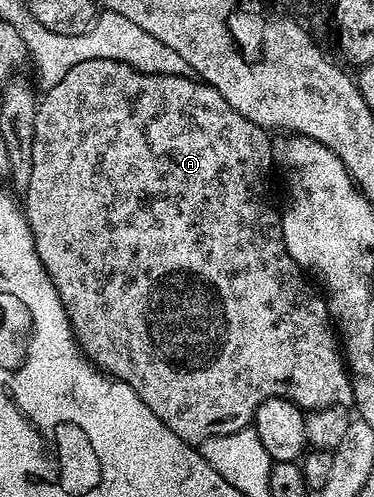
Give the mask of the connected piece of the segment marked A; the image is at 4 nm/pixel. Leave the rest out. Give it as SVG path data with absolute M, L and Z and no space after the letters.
M103 58L91 59L89 62L79 63L78 66L67 71L67 75L60 79L55 87L44 90L37 106L35 139L31 143L31 183L27 183L27 191L23 195L23 208L27 223L31 227L31 235L35 239L35 251L39 255L39 263L43 263L43 267L63 303L69 326L73 328L73 337L77 341L77 346L81 348L82 354L88 357L102 373L112 377L114 381L122 381L136 391L139 399L143 399L143 403L147 407L151 407L153 414L164 425L171 427L171 431L175 431L175 435L179 435L179 439L189 442L194 447L200 447L204 441L212 437L231 435L240 429L250 428L257 408L272 397L285 397L289 401L294 401L303 411L329 411L334 407L345 407L345 404L348 406L353 400L351 374L347 368L346 358L339 348L339 337L330 318L326 298L316 288L313 290L309 286L310 278L298 267L295 259L291 259L291 255L283 243L281 213L273 206L273 173L275 174L275 162L270 134L261 126L251 123L251 119L239 115L239 111L235 111L235 107L231 107L231 103L227 103L227 99L223 99L223 95L219 95L219 91L215 87L206 85L192 76L175 77L157 73L142 73L123 62Z

